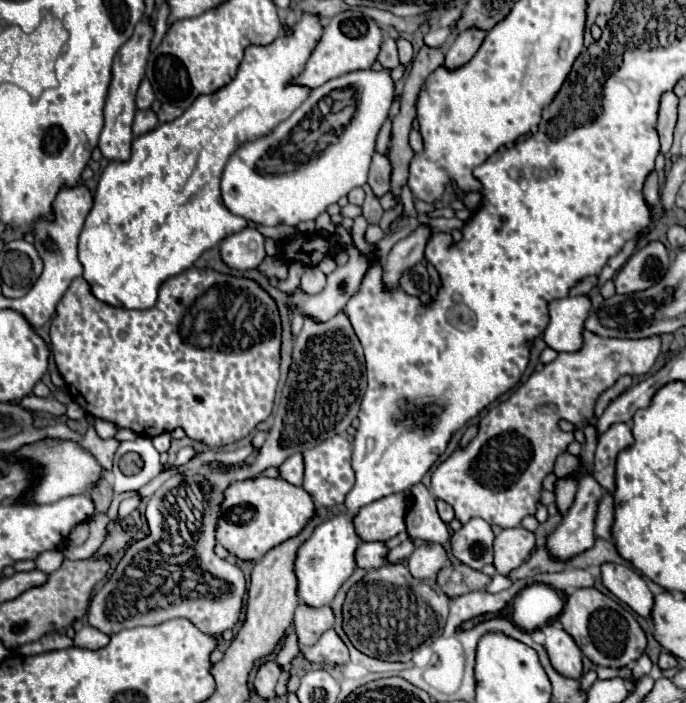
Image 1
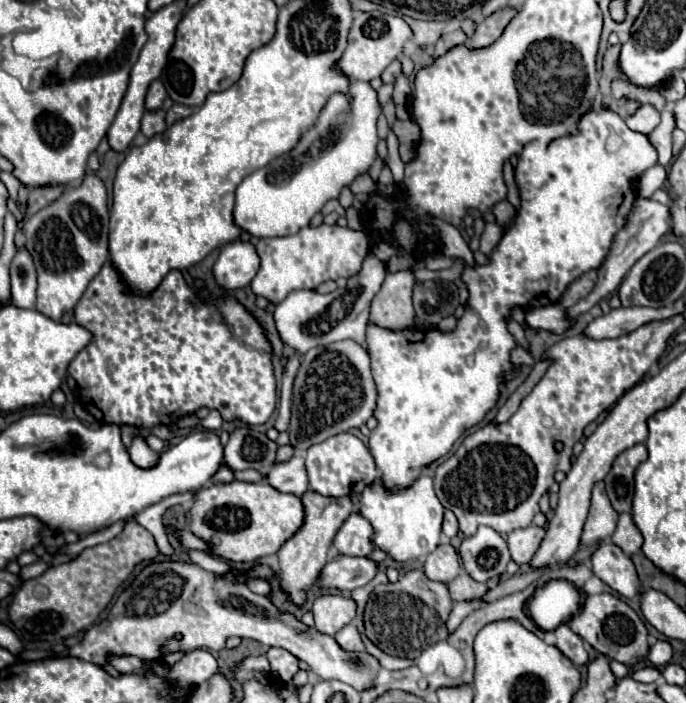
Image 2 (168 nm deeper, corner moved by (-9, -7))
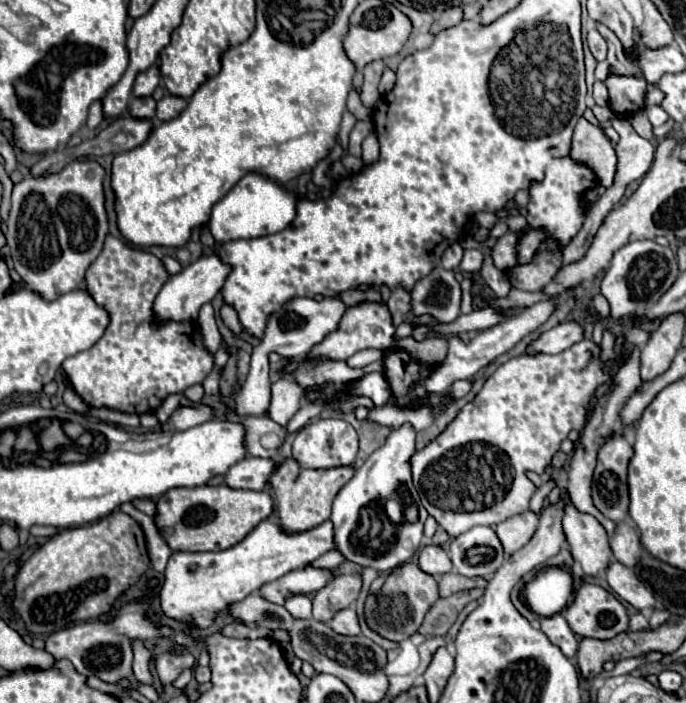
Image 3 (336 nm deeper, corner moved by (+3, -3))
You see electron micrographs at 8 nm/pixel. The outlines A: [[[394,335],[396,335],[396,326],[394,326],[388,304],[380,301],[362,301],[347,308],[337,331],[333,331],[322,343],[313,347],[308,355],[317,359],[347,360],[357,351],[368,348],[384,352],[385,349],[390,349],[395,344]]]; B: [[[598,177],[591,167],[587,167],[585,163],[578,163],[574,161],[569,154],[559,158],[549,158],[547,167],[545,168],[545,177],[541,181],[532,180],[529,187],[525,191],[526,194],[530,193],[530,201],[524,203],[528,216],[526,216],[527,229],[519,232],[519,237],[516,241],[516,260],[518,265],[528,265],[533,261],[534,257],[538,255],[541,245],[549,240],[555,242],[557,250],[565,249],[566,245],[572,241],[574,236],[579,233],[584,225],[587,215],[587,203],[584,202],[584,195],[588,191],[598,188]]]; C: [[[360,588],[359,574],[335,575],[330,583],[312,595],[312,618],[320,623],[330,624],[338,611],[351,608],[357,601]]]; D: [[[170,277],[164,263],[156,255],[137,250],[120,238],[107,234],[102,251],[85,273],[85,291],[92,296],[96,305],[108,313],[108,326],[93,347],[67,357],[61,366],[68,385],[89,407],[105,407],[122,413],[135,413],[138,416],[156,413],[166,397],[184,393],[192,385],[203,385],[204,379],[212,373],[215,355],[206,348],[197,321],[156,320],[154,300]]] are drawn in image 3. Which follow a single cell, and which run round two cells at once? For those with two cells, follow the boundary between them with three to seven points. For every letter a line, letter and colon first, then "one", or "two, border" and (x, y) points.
A: one
B: one
C: one
D: one

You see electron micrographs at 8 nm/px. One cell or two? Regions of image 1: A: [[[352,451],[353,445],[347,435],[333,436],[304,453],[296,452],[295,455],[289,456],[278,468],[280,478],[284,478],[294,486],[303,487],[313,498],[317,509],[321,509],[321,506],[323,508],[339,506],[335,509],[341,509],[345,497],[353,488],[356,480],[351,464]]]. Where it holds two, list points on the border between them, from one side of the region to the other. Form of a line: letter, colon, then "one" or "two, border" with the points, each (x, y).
A: two, border (303, 453), (303, 470), (302, 486)

